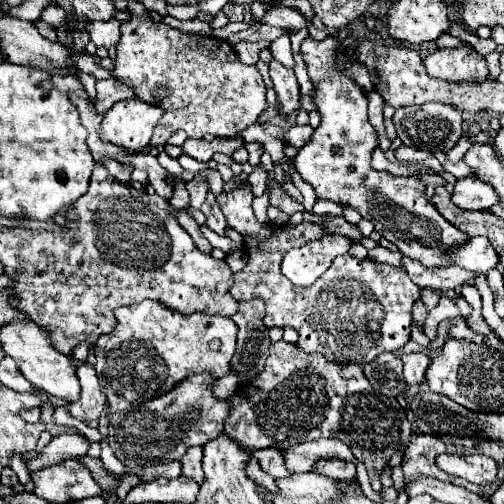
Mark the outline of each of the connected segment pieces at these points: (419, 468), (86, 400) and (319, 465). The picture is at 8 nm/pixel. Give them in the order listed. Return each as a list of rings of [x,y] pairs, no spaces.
[[[418,434],[410,440],[406,452],[404,452],[404,460],[402,460],[402,468],[404,468],[404,480],[418,480],[420,476],[430,476],[430,478],[438,478],[444,482],[451,482],[467,490],[479,493],[482,492],[480,486],[471,484],[462,479],[455,478],[444,474],[438,466],[436,466],[436,456],[448,452],[444,450],[442,442],[438,438],[432,438],[428,434]]]
[[[82,364],[82,366],[78,366],[76,374],[78,374],[78,380],[80,380],[82,392],[80,392],[80,398],[76,402],[68,404],[68,412],[74,418],[84,420],[84,422],[98,420],[100,412],[102,412],[102,408],[106,404],[106,390],[98,382],[94,366]]]
[[[320,460],[312,468],[312,472],[330,476],[336,480],[350,480],[356,476],[356,464],[354,462],[344,462],[344,460]]]

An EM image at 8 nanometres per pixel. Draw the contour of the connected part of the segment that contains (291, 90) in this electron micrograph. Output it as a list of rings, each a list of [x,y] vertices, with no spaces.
[[[272,60],[270,64],[270,78],[274,82],[274,90],[276,90],[276,104],[278,104],[278,114],[282,116],[290,116],[298,110],[300,104],[300,92],[298,92],[298,82],[292,70],[284,68],[278,60]]]

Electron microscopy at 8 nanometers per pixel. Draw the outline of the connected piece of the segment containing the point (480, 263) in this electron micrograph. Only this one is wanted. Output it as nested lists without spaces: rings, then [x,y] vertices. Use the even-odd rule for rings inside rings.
[[[468,238],[466,242],[454,244],[446,252],[446,256],[452,266],[458,266],[470,272],[484,272],[484,274],[496,268],[496,264],[500,262],[496,250],[486,238]]]

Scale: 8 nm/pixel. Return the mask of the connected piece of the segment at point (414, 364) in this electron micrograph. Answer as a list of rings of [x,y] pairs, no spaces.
[[[422,352],[416,354],[406,354],[402,356],[404,362],[404,380],[408,386],[418,386],[424,382],[424,372],[430,364],[430,358]]]

